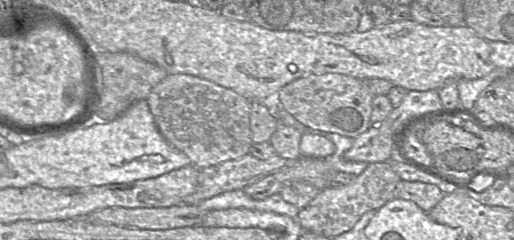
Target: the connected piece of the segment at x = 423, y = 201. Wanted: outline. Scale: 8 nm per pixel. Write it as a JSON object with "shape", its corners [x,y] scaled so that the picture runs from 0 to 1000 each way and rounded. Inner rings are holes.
{"shape":[[[784,750],[776,754],[767,792],[767,825],[804,838],[829,888],[835,888],[864,813],[848,771]]]}

